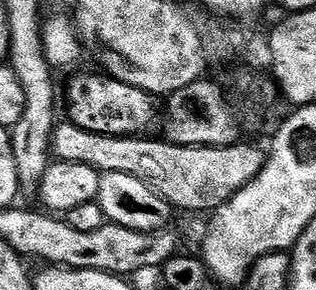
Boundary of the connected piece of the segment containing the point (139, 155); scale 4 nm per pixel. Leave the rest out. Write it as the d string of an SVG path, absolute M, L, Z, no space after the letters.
M70 120L60 123L53 131L52 153L58 162L85 164L102 174L123 172L135 176L151 188L174 211L190 210L197 214L200 210L215 212L246 185L260 176L265 166L266 151L257 146L194 146L178 144L176 141L156 142L152 136L117 137L99 135L85 131Z

